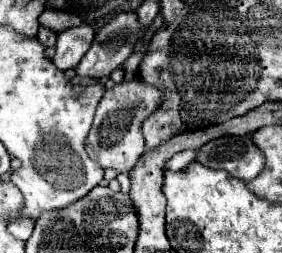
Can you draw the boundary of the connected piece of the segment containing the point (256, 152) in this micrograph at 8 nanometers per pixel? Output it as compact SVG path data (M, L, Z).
M240 135L240 137L220 137L210 141L208 145L204 145L198 151L196 161L212 167L212 169L224 169L228 173L232 173L234 177L242 179L242 181L252 181L254 177L260 175L260 171L266 167L266 157L264 153L256 147L256 143L252 141L252 135Z

